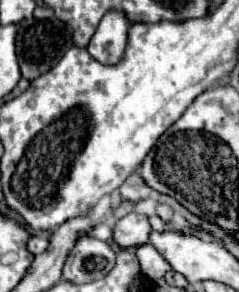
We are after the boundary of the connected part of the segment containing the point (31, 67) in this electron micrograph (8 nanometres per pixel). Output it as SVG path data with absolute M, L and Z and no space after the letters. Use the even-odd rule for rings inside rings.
M31 17L17 27L17 59L21 75L29 81L57 65L63 53L73 47L71 29L57 19L37 21Z

